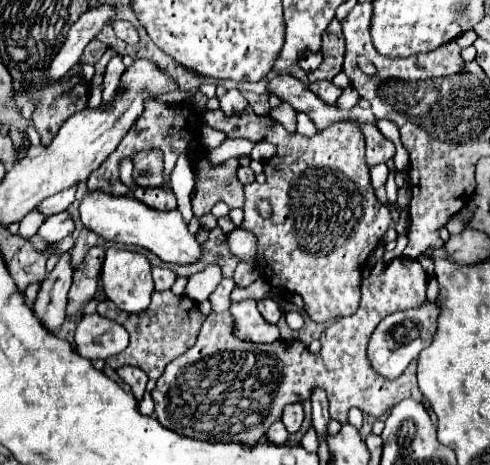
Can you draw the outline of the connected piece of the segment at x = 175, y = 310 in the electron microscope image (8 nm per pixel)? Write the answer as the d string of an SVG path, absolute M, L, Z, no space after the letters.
M155 291L151 305L141 313L125 313L125 311L117 309L115 303L111 303L109 299L101 301L97 305L97 311L101 315L117 321L119 325L123 325L131 335L129 347L119 355L109 357L105 363L113 369L117 369L121 365L137 365L139 369L143 369L147 373L149 379L159 379L163 375L167 363L171 363L175 357L179 357L189 347L195 345L195 337L199 333L199 327L205 321L205 315L197 309L195 301L191 301L189 297L177 297L171 291L163 291L163 293Z

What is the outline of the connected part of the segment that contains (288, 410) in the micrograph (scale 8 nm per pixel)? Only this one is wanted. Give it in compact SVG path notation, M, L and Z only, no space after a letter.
M291 403L283 409L283 415L281 415L281 421L283 425L287 427L289 433L297 433L301 423L303 423L303 407L301 403Z

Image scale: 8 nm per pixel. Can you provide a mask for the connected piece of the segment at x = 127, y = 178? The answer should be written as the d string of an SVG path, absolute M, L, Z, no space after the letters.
M121 159L121 169L119 169L119 175L121 175L121 181L127 185L127 187L135 187L133 183L133 177L131 177L131 171L133 171L133 163L127 161L127 159Z

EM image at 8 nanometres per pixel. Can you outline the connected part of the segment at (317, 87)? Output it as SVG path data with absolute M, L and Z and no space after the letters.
M315 81L309 85L309 89L313 89L315 95L321 97L323 101L327 101L329 105L335 103L341 95L341 87L337 87L333 81Z

